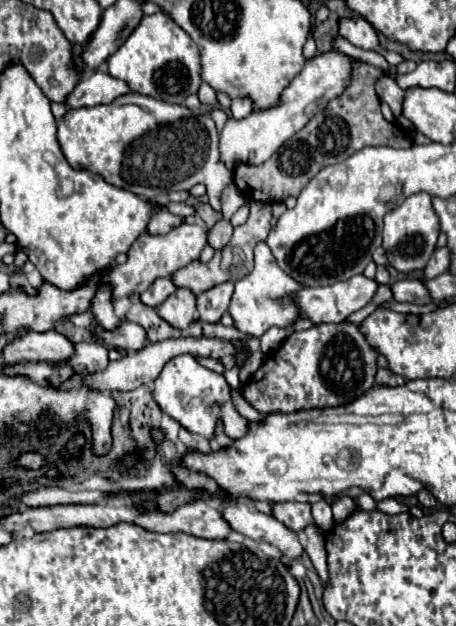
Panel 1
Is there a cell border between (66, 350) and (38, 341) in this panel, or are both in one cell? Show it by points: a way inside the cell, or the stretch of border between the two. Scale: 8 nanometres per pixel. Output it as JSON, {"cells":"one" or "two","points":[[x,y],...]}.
{"cells":"one","points":[[53,342]]}

